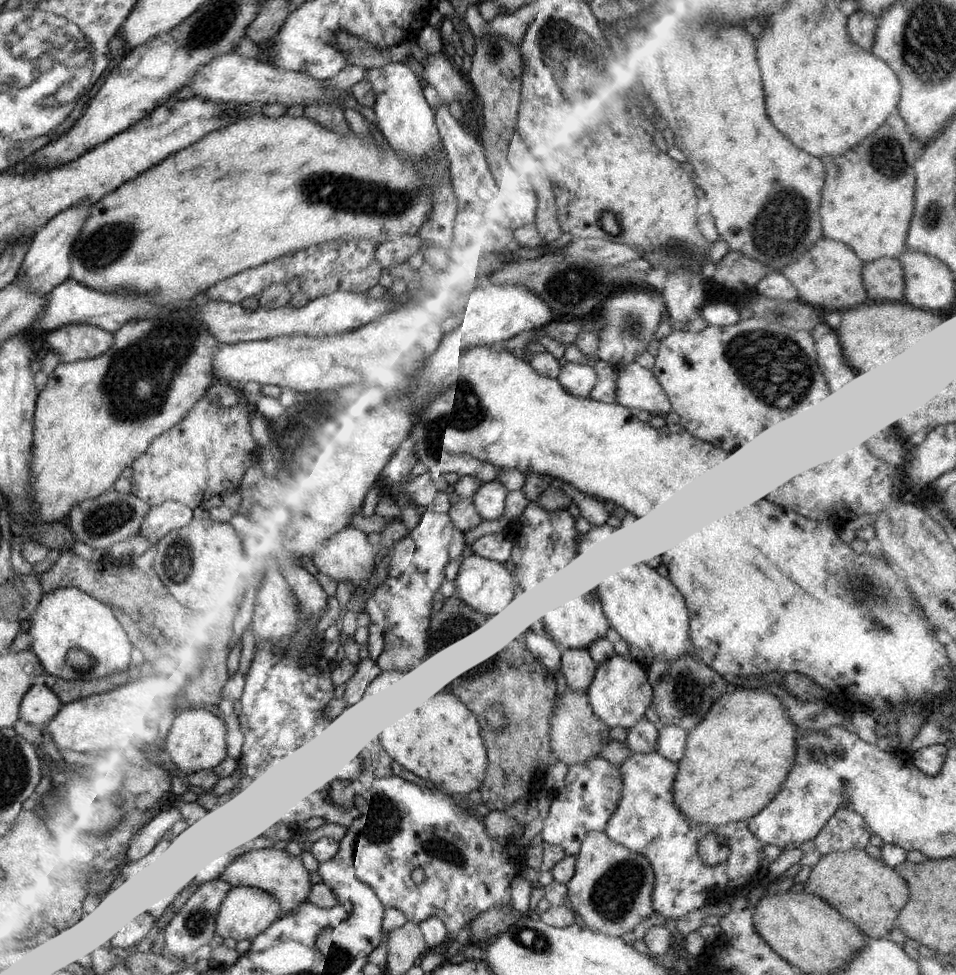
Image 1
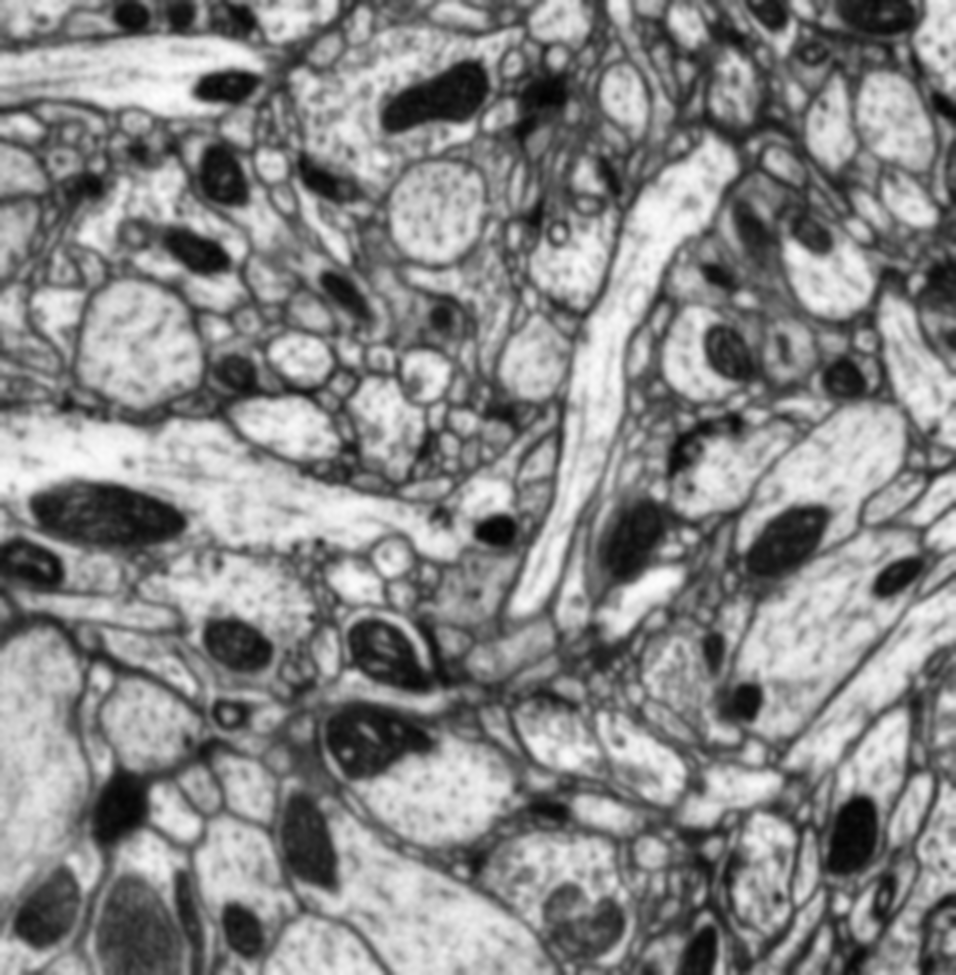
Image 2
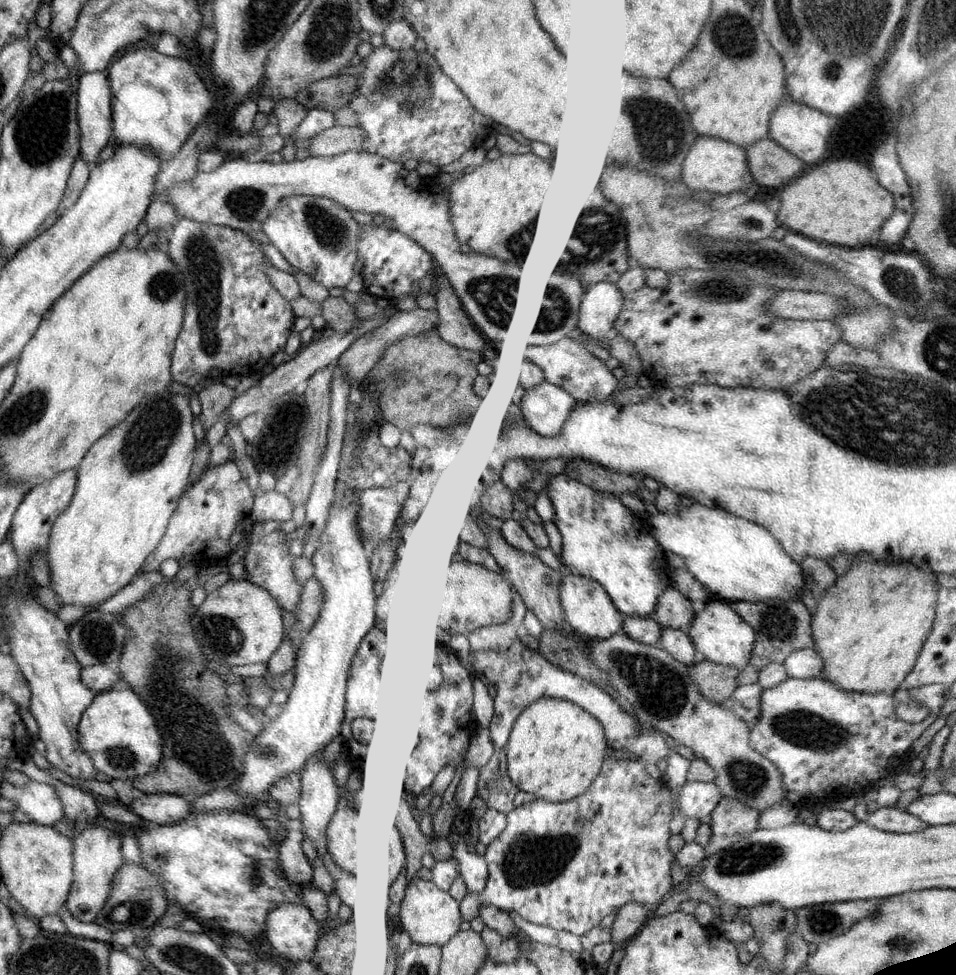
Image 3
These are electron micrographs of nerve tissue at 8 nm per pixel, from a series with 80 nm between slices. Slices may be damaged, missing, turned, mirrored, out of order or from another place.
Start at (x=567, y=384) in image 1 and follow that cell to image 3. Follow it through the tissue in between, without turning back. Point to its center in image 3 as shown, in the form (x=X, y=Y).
(x=545, y=407)

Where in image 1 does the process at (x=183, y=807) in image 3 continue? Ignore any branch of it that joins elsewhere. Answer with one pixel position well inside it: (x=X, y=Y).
(x=41, y=704)

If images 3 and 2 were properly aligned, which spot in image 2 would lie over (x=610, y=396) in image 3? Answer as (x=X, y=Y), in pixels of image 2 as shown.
(x=325, y=549)

